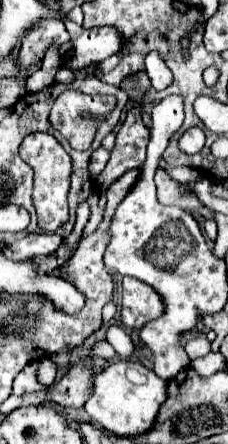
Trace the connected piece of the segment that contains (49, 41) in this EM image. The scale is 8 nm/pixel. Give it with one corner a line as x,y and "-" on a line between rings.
45,20
43,26
35,28
23,38
19,58
17,58
17,70
24,72
33,64
41,64
51,46
61,46
68,41
70,41
70,35
65,30
63,22

